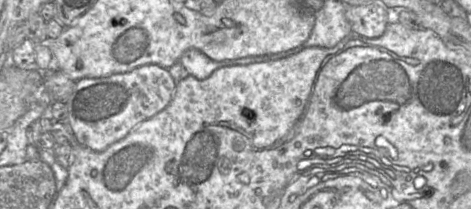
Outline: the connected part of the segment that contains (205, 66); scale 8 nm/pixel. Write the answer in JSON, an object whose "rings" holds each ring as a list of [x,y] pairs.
{"rings":[[[189,49],[183,53],[179,62],[184,66],[188,75],[192,75],[198,80],[204,80],[208,78],[215,70],[221,67],[233,66],[233,65],[248,65],[248,64],[253,64],[253,63],[258,63],[258,62],[275,61],[275,60],[269,60],[269,59],[265,60],[264,57],[266,56],[248,56],[248,57],[239,58],[236,60],[217,62],[217,61],[210,59],[207,55],[205,55],[203,52],[197,49]]]}

